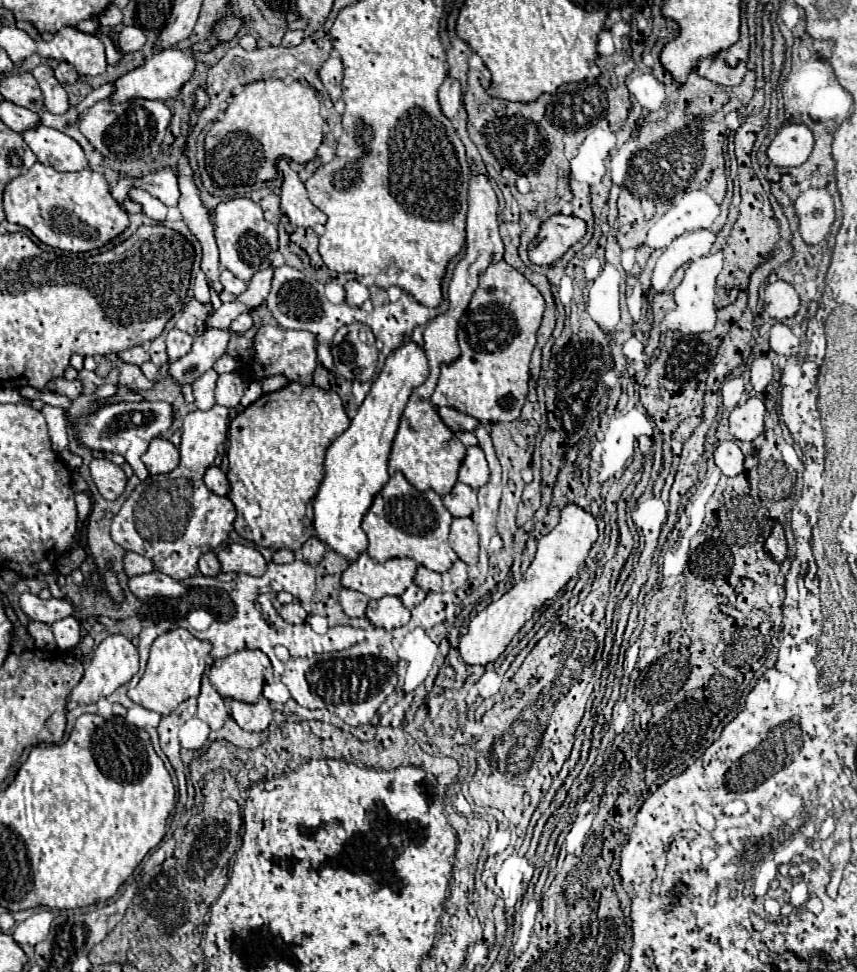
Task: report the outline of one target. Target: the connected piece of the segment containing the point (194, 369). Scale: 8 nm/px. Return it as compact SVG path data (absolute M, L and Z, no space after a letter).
M207 329L193 341L193 349L185 357L169 361L169 375L179 383L193 383L225 353L231 335L231 329Z

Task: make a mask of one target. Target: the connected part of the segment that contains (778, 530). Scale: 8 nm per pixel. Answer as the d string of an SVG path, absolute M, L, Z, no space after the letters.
M777 523L769 535L769 539L765 541L765 551L773 557L773 561L783 563L787 557L787 541L785 541L785 531L783 527Z

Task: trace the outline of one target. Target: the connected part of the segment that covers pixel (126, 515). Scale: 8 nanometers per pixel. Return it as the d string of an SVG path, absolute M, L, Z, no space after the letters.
M215 405L209 411L189 413L183 421L183 435L181 435L181 447L179 447L181 463L167 475L157 475L157 477L153 477L153 481L149 477L147 483L141 481L133 489L129 499L123 503L119 513L113 517L113 523L111 523L111 537L115 543L119 543L125 551L135 551L139 555L153 559L155 571L161 571L177 581L183 581L187 577L197 575L199 573L199 567L197 567L199 557L207 551L213 551L217 545L221 545L233 529L233 521L235 521L233 503L227 497L213 495L203 483L205 471L213 465L213 461L217 457L217 447L227 437L227 427L229 427L227 407Z

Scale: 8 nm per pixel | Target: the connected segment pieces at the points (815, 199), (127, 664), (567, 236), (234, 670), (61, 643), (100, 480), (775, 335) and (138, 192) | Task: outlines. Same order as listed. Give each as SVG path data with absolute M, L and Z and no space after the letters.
M827 189L803 191L795 201L795 209L801 221L799 231L805 243L817 245L829 235L829 229L835 221L835 205Z
M109 635L95 649L93 659L85 667L85 673L83 673L81 683L69 693L69 701L75 701L79 705L97 703L97 699L101 695L109 697L119 685L127 683L137 671L139 671L139 655L137 655L137 649L133 647L133 643L127 637L123 637L123 635Z
M551 215L529 245L529 259L535 265L553 265L585 235L585 227L585 221L579 217Z
M243 649L217 659L209 671L209 681L225 699L257 703L267 669L271 669L271 663L263 651Z
M65 617L53 623L53 633L59 649L71 649L81 641L81 623L75 617Z
M93 459L89 465L91 471L91 479L97 485L99 493L105 499L117 499L125 485L127 485L127 477L123 473L123 469L119 465L113 465L109 459Z
M775 323L773 325L773 329L771 329L771 341L769 343L771 343L771 349L777 355L791 357L791 355L797 355L797 351L799 351L799 339L783 323Z
M133 187L133 189L129 189L127 197L129 197L131 201L139 203L141 209L143 209L143 213L145 213L147 217L151 217L151 219L155 219L155 221L163 221L163 219L167 217L167 207L165 207L159 199L151 197L151 195L149 195L147 191L143 191L143 189Z

